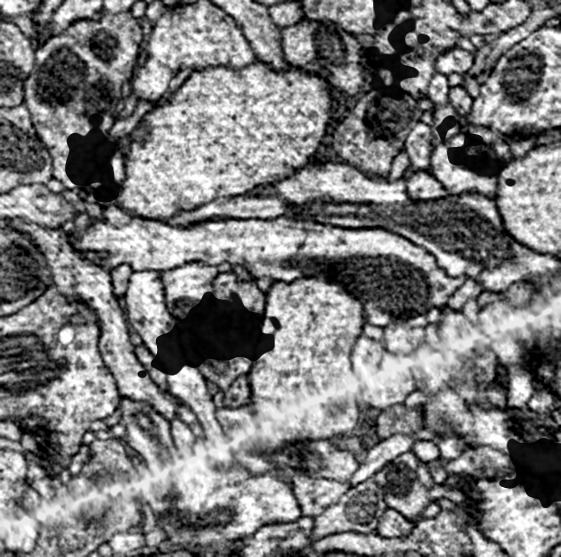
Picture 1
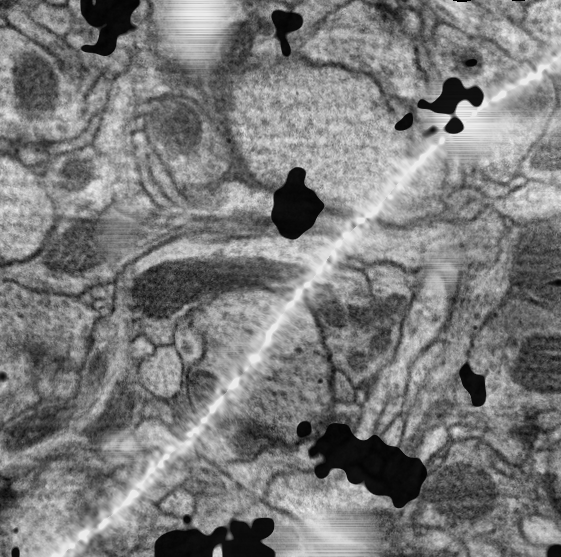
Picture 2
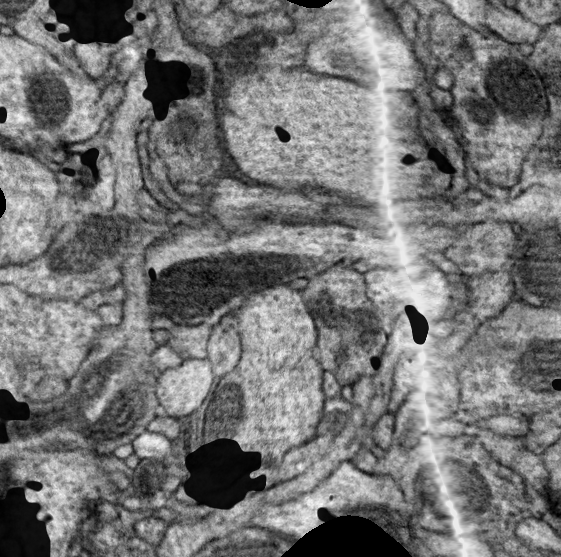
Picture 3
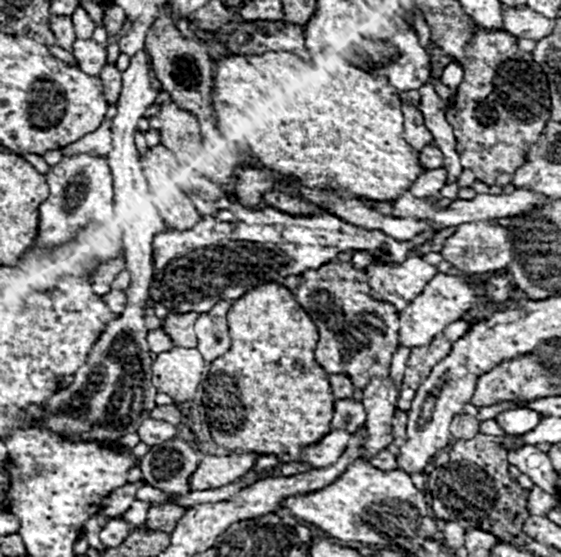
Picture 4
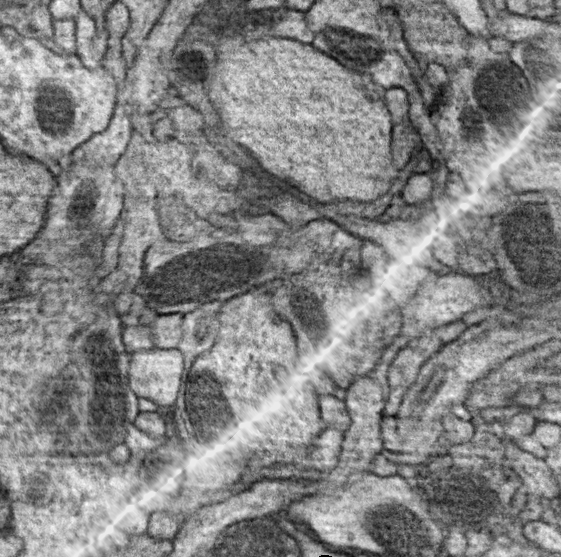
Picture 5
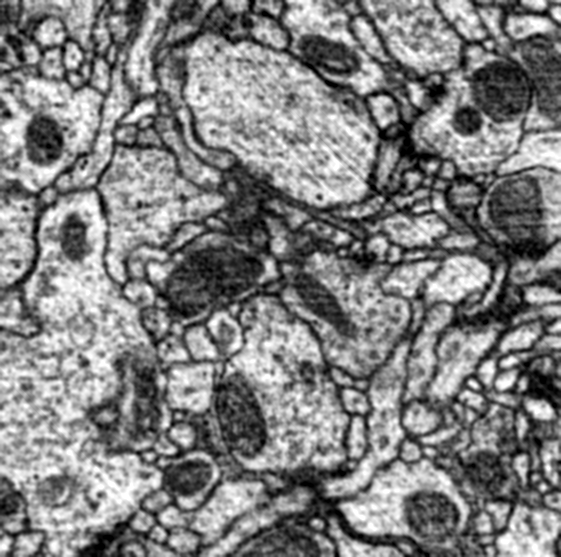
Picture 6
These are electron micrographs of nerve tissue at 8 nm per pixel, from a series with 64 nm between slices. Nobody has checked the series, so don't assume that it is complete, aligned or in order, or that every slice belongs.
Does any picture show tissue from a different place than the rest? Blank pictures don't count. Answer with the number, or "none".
none

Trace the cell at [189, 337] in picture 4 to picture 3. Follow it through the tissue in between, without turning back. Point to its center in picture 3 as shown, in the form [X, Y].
[191, 342]

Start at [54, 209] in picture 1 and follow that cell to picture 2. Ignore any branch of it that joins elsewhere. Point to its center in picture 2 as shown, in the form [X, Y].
[535, 201]

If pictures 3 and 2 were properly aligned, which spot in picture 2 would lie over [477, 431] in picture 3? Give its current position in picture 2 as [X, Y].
[484, 431]

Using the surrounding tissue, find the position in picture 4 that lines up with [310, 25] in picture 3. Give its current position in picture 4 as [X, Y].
[308, 19]

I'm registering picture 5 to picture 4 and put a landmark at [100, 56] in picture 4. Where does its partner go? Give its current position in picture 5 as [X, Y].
[102, 54]

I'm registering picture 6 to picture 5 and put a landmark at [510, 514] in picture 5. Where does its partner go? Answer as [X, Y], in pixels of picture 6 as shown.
[529, 486]

